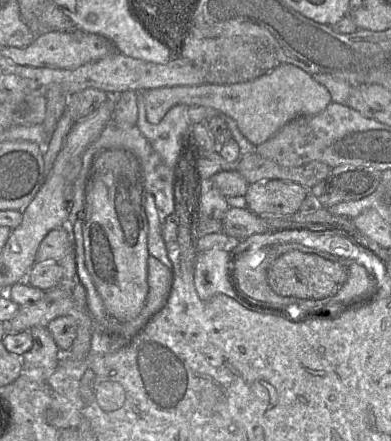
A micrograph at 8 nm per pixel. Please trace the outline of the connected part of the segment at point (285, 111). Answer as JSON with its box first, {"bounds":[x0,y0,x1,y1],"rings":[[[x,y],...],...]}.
{"bounds":[139,64,332,146],"rings":[[[279,64],[248,82],[152,88],[139,92],[139,96],[144,97],[147,119],[151,123],[158,123],[176,105],[204,106],[215,114],[225,114],[234,119],[241,133],[255,146],[267,141],[293,118],[318,114],[332,102],[325,86],[291,64]]]}

